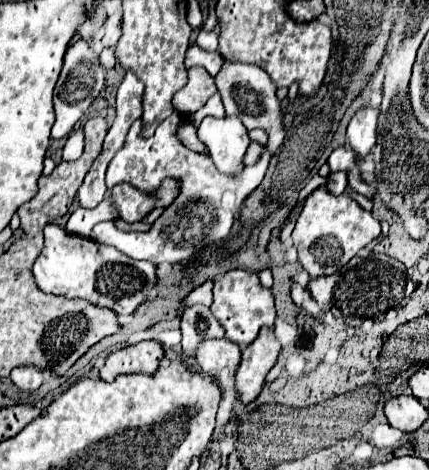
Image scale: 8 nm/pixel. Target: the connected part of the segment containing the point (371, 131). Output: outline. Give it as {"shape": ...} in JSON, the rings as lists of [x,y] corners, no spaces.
{"shape":[[[371,105],[361,107],[353,119],[349,121],[347,127],[347,145],[351,145],[351,149],[355,149],[357,155],[367,157],[375,145],[377,139],[377,115],[379,111]]]}

